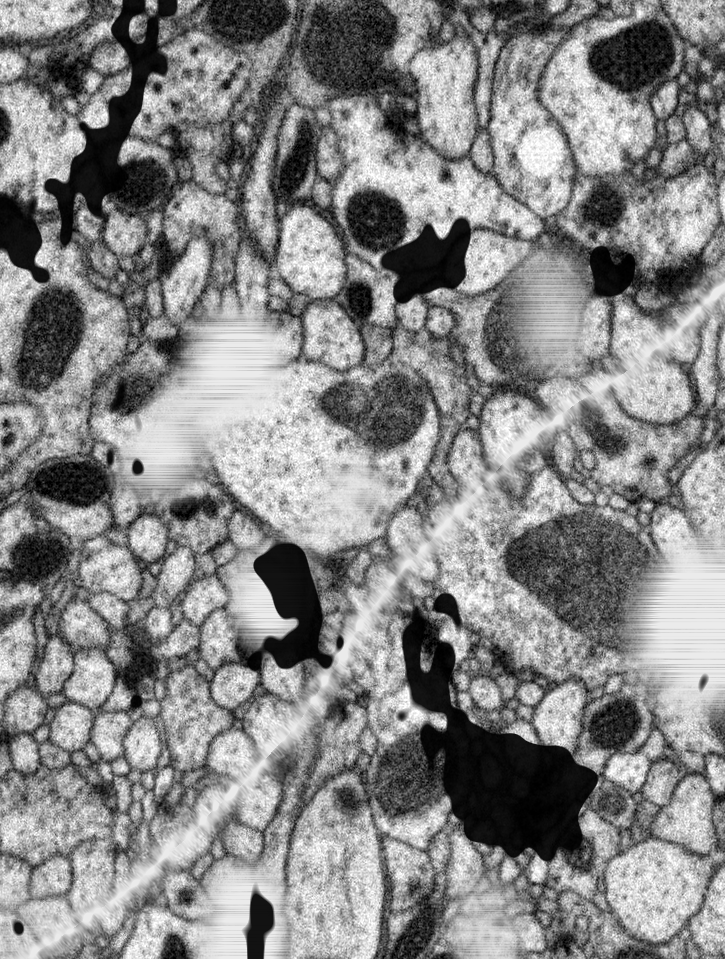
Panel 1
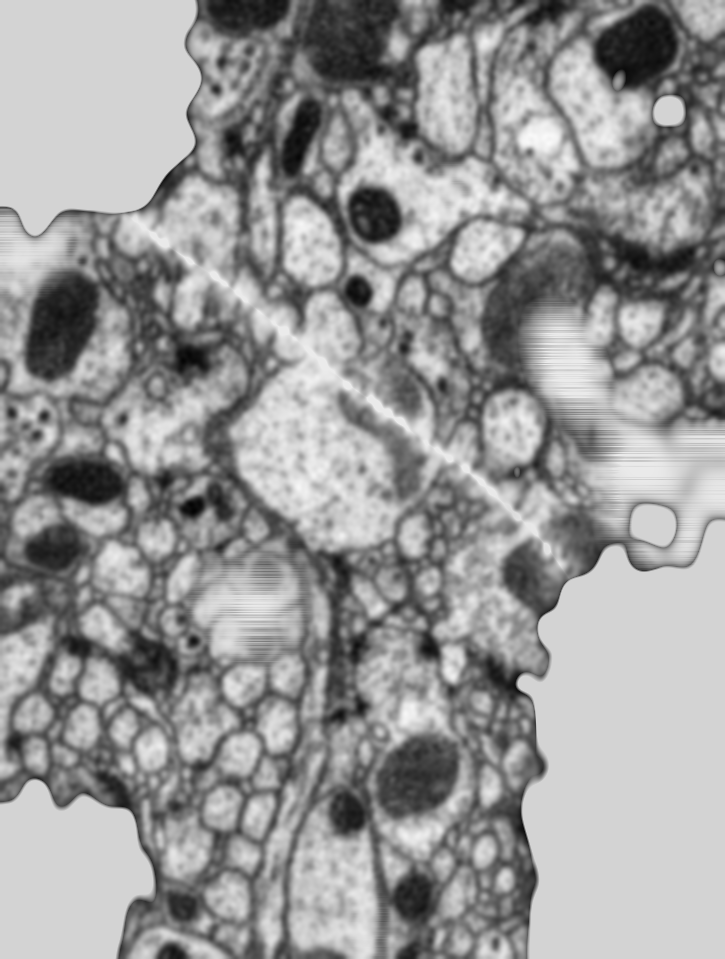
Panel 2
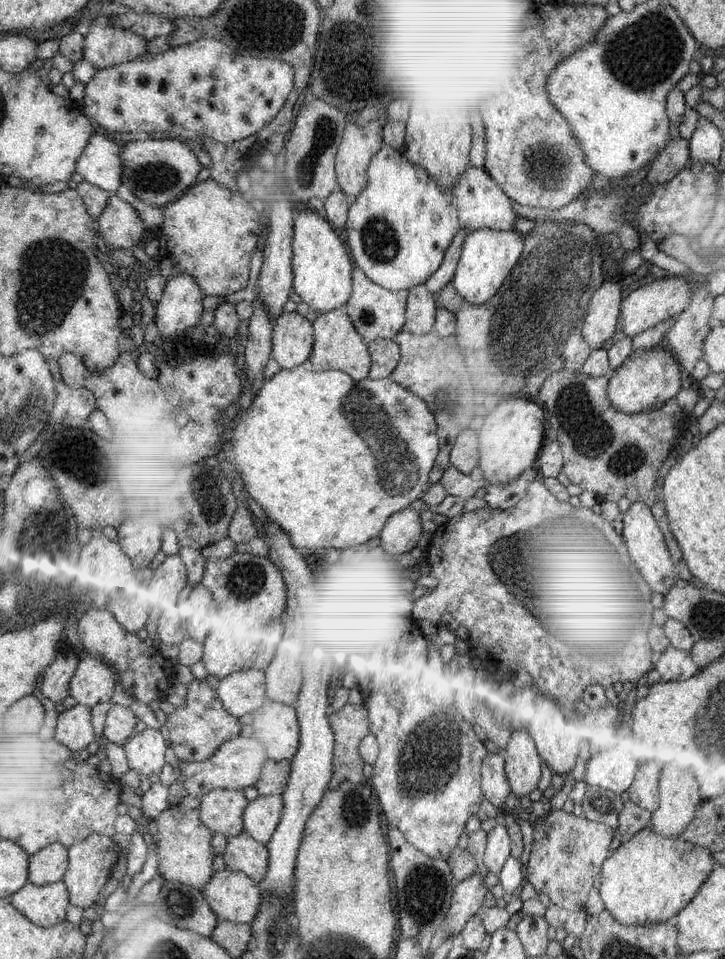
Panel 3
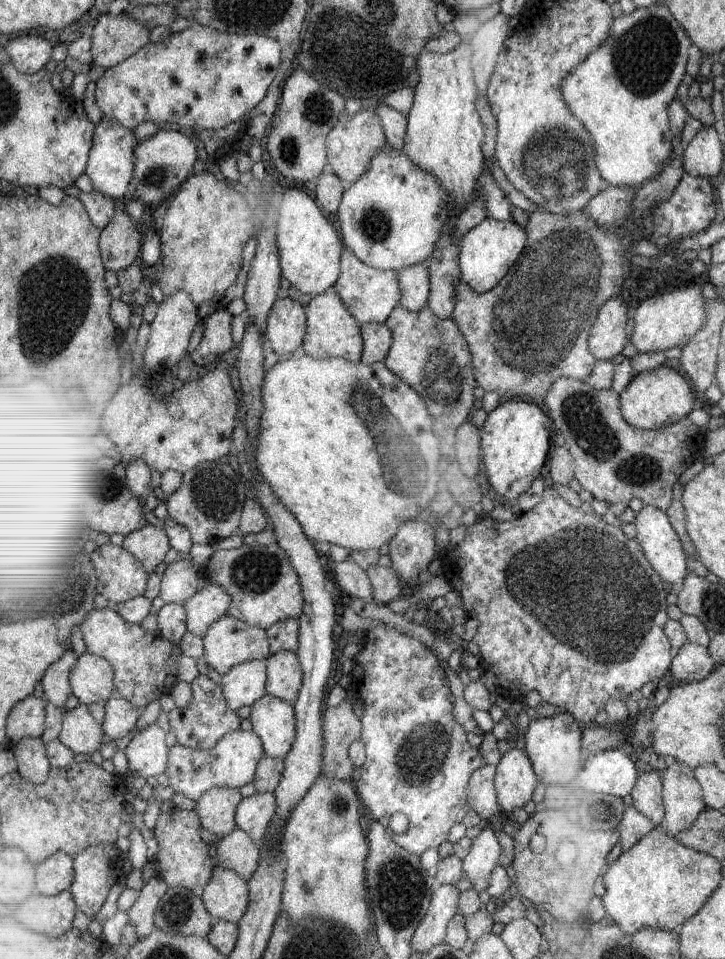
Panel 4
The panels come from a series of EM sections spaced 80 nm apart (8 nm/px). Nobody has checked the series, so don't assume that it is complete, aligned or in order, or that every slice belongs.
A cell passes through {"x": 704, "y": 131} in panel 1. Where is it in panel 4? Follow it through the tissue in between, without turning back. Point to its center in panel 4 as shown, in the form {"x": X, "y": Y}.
{"x": 703, "y": 158}

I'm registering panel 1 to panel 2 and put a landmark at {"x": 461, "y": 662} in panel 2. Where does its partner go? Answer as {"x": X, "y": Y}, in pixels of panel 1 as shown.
{"x": 462, "y": 651}

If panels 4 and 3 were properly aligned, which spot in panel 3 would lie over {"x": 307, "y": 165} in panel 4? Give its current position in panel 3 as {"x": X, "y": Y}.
{"x": 317, "y": 183}

